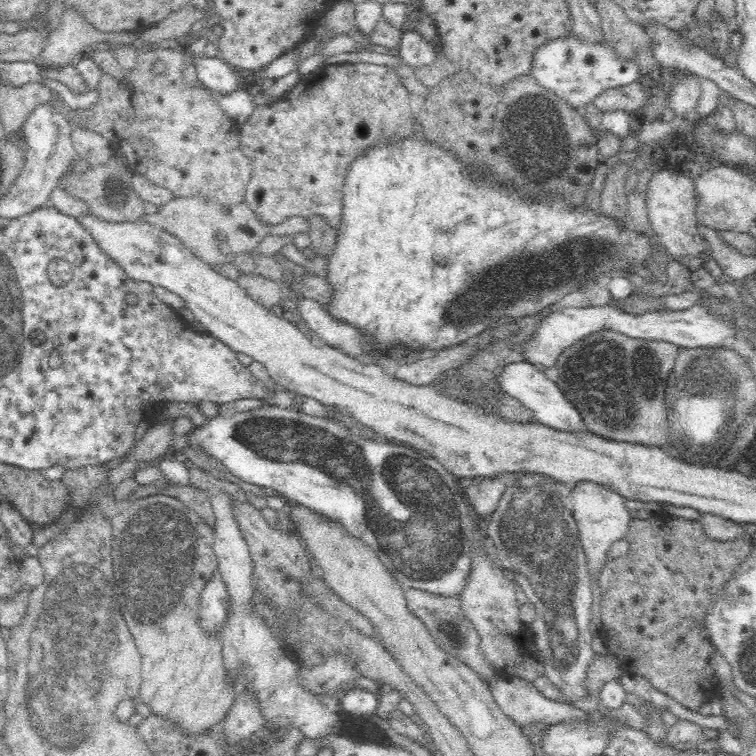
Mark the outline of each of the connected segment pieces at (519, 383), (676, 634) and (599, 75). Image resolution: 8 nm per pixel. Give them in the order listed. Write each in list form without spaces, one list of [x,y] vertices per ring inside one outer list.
[[[528,361],[510,363],[504,366],[497,380],[504,393],[517,398],[524,406],[533,410],[537,423],[561,432],[588,432],[579,410],[564,396],[556,382],[546,378],[542,366],[530,364]]]
[[[656,510],[646,519],[631,519],[625,539],[629,544],[628,552],[606,562],[598,580],[601,591],[600,627],[607,632],[606,647],[620,659],[627,659],[630,664],[633,662],[634,674],[649,679],[656,690],[668,694],[688,710],[697,712],[711,697],[719,695],[719,682],[708,662],[710,653],[716,652],[716,648],[707,638],[705,612],[709,611],[709,604],[721,588],[734,580],[739,564],[752,550],[750,535],[743,540],[736,537],[731,541],[717,541],[706,536],[698,520]]]
[[[574,33],[538,47],[534,53],[530,74],[540,86],[568,100],[570,106],[574,108],[592,102],[592,98],[596,98],[605,90],[626,86],[642,78],[638,63],[618,55],[608,47],[605,40],[599,43],[588,43],[576,39]]]

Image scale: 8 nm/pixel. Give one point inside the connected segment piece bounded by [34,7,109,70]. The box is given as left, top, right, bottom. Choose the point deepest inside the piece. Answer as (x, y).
(75, 36)

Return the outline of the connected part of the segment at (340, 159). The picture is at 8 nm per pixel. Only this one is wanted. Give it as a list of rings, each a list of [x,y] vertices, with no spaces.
[[[340,63],[322,64],[314,69],[311,73],[303,75],[294,88],[277,98],[269,105],[258,105],[253,110],[248,120],[240,124],[240,139],[239,148],[250,159],[252,166],[251,177],[245,189],[245,203],[254,211],[254,214],[266,224],[280,224],[290,216],[312,216],[318,214],[330,223],[332,228],[338,230],[342,215],[343,215],[343,186],[346,176],[346,171],[354,159],[357,159],[364,151],[369,151],[369,148],[378,146],[386,139],[396,142],[397,140],[406,138],[414,133],[414,128],[417,127],[416,115],[410,108],[410,93],[406,87],[402,85],[398,72],[392,67],[384,65],[376,65],[371,63]]]

